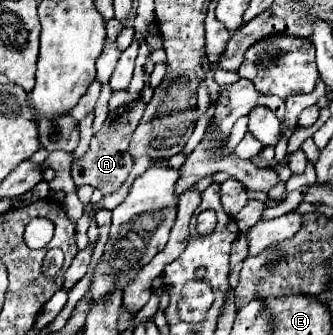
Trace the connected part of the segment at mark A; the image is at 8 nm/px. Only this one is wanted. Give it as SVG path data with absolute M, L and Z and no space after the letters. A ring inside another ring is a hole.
M131 101L127 105L121 105L117 109L113 109L109 115L107 115L107 121L103 123L101 131L97 135L93 135L91 139L91 145L89 145L89 151L71 165L71 177L75 181L76 186L81 186L83 183L91 185L91 187L97 187L103 191L103 195L107 193L113 193L121 187L121 183L127 179L131 167L133 167L133 161L127 153L127 147L129 147L129 141L131 141L131 135L143 115L143 109L145 105L141 101Z

